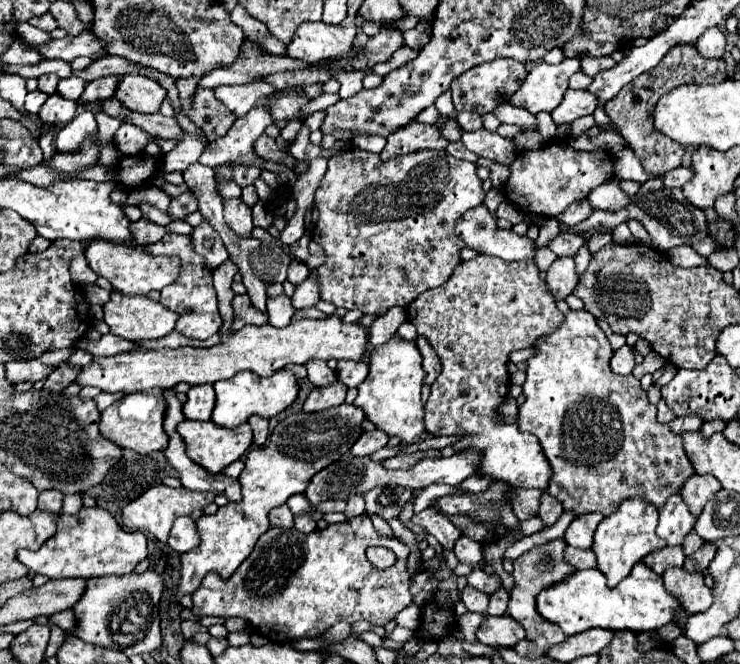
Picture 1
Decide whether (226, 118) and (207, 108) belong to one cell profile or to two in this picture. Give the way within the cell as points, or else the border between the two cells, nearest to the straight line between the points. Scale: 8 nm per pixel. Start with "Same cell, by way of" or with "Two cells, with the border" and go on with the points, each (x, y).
Same cell, by way of (216, 113)

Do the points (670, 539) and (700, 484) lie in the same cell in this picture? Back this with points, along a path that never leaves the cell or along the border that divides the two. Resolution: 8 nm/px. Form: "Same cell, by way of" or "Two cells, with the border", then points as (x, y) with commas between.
Two cells, with the border (681, 494), (683, 501), (687, 504), (687, 507), (689, 508), (689, 513), (691, 513), (691, 515), (694, 515), (697, 518)

